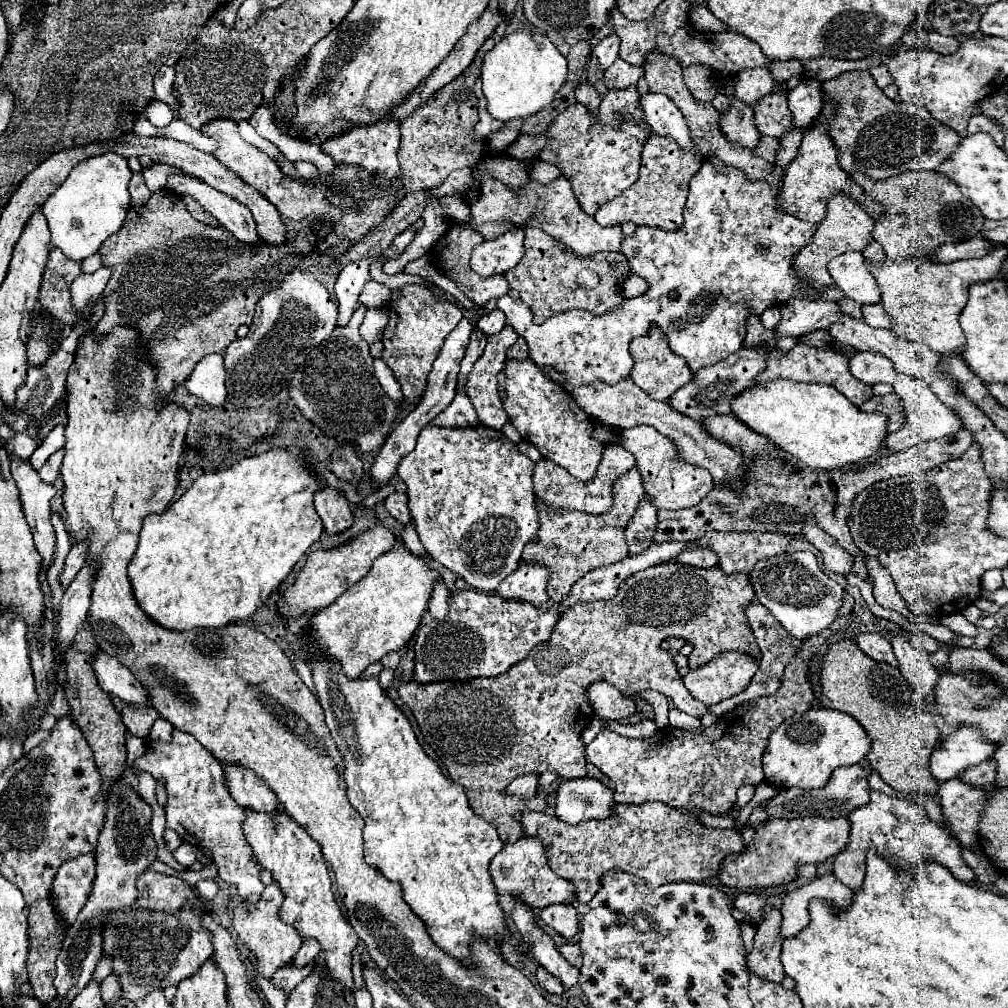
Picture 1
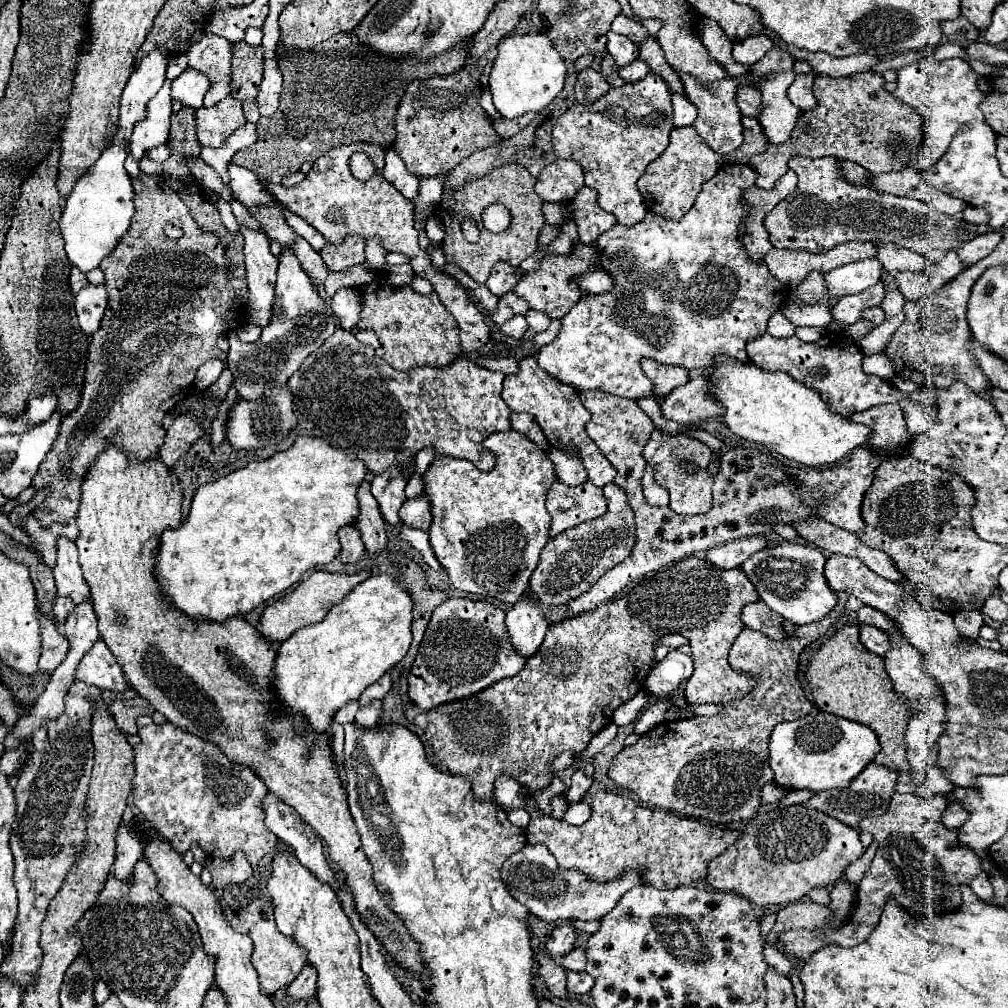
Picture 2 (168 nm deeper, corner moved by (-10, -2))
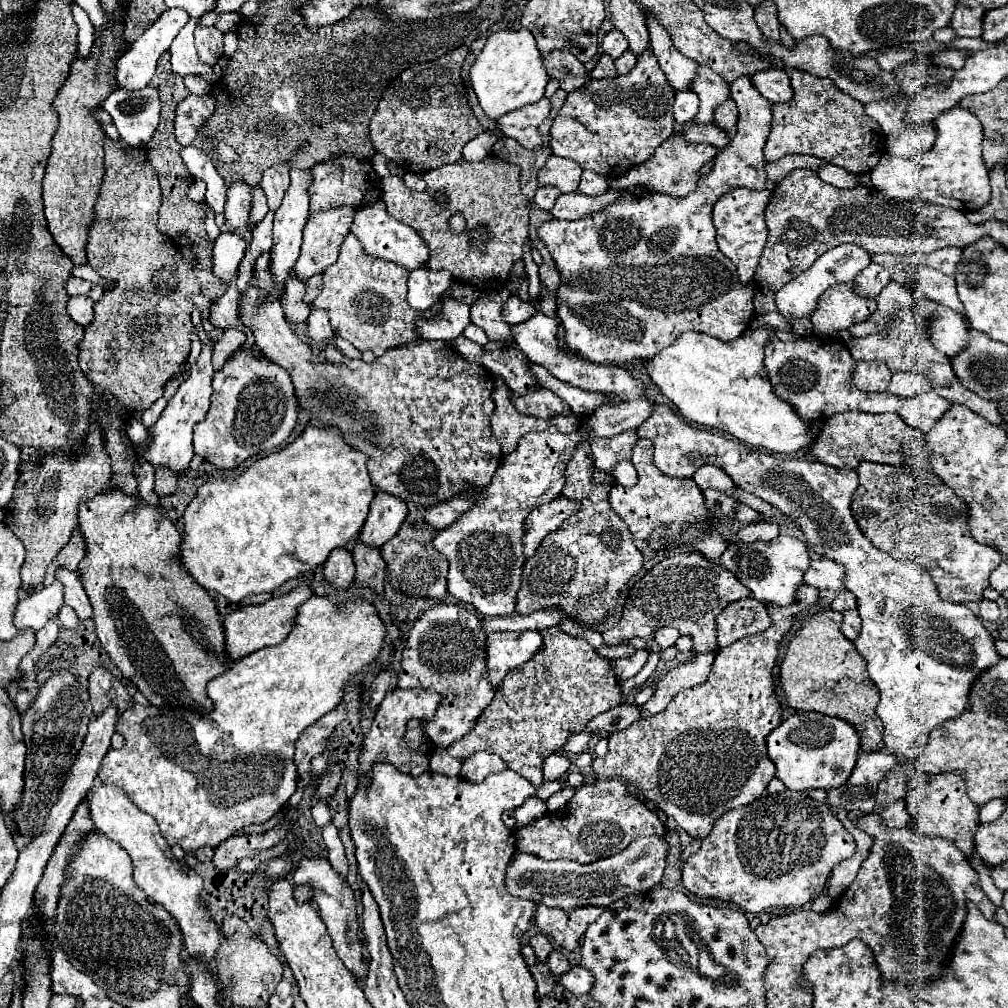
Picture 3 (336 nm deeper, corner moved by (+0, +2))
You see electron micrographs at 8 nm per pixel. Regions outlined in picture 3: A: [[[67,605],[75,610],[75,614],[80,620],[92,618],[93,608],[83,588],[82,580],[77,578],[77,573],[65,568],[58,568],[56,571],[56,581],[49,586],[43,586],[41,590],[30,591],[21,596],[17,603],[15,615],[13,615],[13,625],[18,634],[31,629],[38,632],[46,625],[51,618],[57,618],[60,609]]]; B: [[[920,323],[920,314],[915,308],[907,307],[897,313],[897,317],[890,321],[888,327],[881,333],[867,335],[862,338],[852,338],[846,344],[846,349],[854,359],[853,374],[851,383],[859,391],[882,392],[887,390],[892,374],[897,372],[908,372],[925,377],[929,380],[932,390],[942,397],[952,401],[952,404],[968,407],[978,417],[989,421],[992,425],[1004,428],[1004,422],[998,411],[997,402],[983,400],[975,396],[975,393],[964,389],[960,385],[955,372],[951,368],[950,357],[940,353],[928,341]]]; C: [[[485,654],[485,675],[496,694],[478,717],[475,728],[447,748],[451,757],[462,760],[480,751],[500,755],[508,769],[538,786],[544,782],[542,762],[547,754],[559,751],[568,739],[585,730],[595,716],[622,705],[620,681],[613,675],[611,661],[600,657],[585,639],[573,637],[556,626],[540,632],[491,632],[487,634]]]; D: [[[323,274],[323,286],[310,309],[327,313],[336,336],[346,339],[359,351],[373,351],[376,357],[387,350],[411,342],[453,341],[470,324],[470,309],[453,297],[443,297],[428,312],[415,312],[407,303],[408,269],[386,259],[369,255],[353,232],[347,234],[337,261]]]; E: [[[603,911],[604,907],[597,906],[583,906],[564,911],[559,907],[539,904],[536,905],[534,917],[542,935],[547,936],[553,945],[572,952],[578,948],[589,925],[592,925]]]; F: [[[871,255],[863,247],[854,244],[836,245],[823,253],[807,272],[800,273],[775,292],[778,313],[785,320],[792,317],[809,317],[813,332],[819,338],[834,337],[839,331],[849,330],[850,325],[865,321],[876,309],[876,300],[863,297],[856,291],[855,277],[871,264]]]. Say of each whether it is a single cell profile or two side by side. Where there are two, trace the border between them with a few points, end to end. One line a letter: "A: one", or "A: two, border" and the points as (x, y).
A: two, border (56, 580), (59, 579), (62, 583), (64, 604)
B: two, border (854, 362), (856, 360), (882, 360), (892, 373)
C: two, border (540, 632), (543, 644), (542, 650), (526, 663), (513, 668), (503, 678), (497, 692)
D: two, border (439, 303), (439, 309), (434, 315), (421, 317), (415, 323), (416, 335), (419, 338)
E: one
F: two, border (853, 282), (844, 281), (831, 284), (818, 297), (810, 318)

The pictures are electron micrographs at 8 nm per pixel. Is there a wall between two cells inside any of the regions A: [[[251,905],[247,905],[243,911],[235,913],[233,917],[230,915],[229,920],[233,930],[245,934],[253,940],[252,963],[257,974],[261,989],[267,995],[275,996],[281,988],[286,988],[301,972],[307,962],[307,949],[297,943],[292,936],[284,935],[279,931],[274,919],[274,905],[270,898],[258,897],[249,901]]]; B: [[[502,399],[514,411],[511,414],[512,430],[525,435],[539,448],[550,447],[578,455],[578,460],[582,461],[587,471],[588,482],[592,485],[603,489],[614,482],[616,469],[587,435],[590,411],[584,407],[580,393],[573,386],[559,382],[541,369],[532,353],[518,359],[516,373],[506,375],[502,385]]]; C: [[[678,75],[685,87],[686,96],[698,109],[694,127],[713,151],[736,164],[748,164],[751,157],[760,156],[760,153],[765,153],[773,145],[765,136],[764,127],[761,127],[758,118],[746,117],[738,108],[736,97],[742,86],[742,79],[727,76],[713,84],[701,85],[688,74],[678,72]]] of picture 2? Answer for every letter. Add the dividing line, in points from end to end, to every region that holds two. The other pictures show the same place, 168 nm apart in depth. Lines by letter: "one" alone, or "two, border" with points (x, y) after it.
A: one
B: two, border (514, 412), (529, 413), (540, 428), (549, 446)
C: two, border (744, 116), (741, 120), (743, 126), (742, 142), (729, 157)

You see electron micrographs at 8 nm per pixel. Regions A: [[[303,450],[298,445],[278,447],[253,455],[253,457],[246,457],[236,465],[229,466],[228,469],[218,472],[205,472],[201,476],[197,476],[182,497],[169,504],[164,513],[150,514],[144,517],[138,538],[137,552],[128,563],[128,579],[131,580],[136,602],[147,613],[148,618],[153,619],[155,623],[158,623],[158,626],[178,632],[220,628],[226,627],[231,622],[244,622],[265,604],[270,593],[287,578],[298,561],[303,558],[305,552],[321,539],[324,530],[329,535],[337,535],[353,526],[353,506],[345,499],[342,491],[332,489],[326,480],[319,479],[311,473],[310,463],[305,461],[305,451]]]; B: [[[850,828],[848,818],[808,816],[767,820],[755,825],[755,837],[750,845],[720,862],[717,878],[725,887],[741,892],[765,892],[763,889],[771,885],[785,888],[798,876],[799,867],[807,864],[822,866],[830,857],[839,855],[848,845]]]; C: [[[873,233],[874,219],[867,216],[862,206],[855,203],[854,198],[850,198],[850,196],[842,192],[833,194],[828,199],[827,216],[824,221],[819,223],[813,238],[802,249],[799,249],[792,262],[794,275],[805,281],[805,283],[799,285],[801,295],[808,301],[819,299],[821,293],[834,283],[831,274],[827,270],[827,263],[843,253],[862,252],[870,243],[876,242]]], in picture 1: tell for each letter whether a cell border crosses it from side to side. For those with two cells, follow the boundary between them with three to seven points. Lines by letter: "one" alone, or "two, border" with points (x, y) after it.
A: two, border (321, 479), (320, 488), (313, 495), (313, 508), (324, 529)
B: one
C: one

